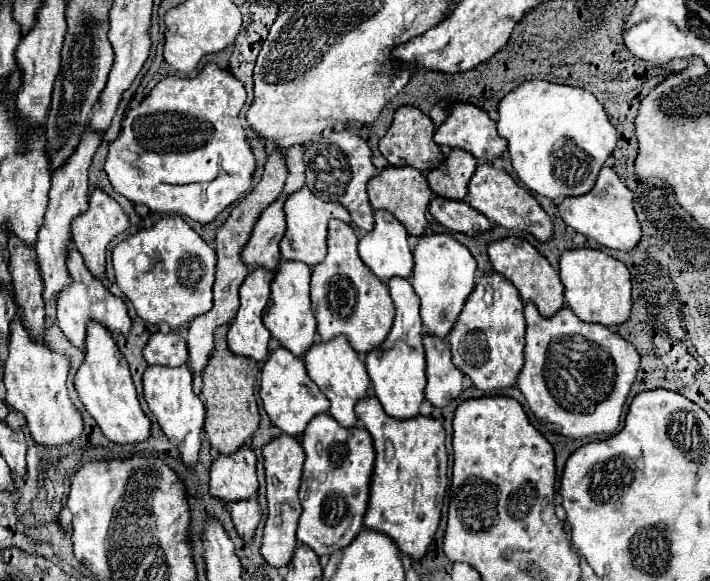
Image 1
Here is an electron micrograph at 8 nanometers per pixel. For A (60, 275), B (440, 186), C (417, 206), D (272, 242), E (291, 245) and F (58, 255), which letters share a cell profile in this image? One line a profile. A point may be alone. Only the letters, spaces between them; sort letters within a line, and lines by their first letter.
A F
B
C
D
E

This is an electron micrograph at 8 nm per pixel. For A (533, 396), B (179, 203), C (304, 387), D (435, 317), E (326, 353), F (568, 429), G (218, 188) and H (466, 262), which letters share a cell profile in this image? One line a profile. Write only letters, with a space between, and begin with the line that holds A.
A F
B G
C
D H
E

